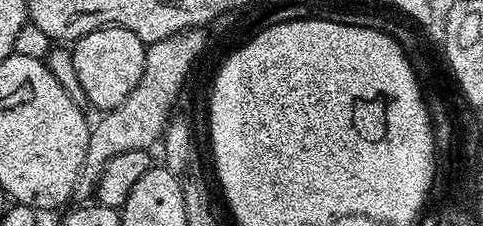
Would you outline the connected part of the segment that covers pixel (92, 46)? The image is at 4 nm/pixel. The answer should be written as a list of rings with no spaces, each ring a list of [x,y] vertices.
[[[104,26],[102,30],[91,32],[87,36],[72,43],[75,72],[79,72],[79,84],[83,84],[83,92],[87,96],[89,106],[97,112],[114,110],[127,96],[131,96],[131,88],[139,84],[139,76],[143,76],[146,43],[135,36],[135,32],[127,32],[127,28]]]

